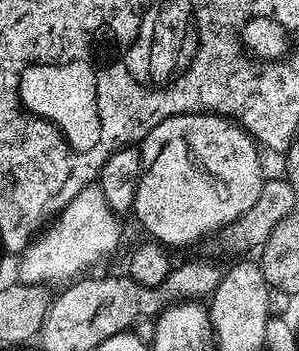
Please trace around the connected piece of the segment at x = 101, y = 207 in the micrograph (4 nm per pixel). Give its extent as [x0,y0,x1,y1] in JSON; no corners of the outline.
[18,185,121,287]

